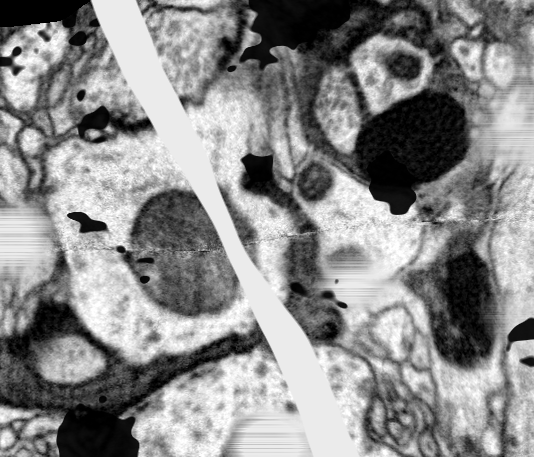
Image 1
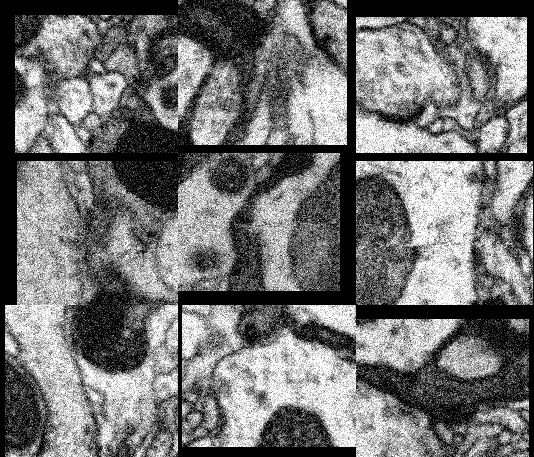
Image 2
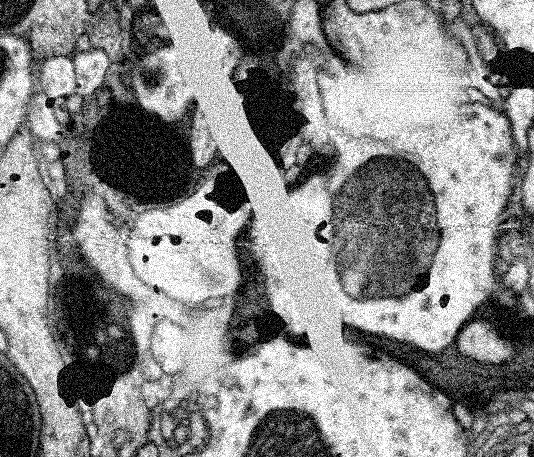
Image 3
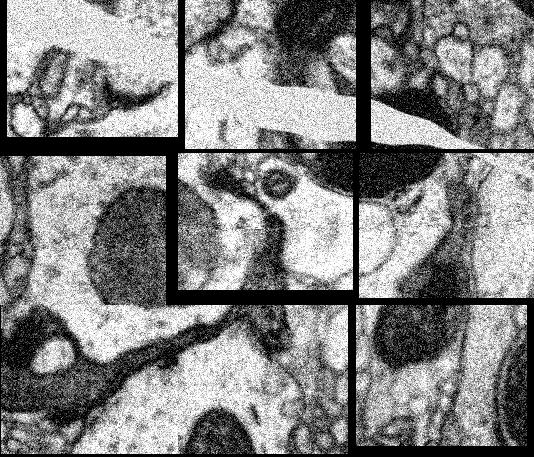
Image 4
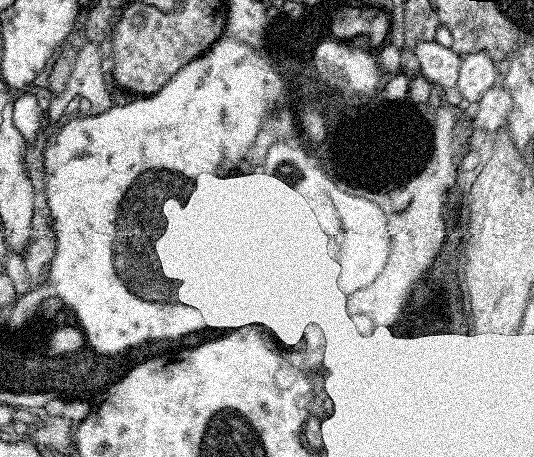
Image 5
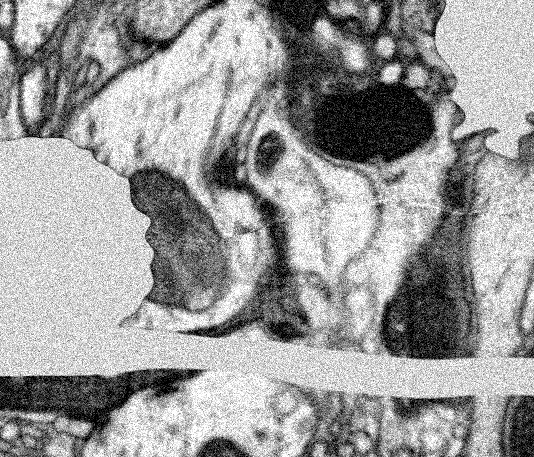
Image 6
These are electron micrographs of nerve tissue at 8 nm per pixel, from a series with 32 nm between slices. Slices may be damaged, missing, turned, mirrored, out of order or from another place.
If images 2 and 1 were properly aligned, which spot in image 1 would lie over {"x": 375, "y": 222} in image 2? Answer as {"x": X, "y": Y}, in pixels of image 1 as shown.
{"x": 173, "y": 231}

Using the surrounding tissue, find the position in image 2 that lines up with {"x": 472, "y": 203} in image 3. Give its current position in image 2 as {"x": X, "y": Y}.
{"x": 443, "y": 221}

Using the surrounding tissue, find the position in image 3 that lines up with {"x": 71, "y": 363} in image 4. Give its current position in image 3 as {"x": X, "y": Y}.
{"x": 462, "y": 350}

